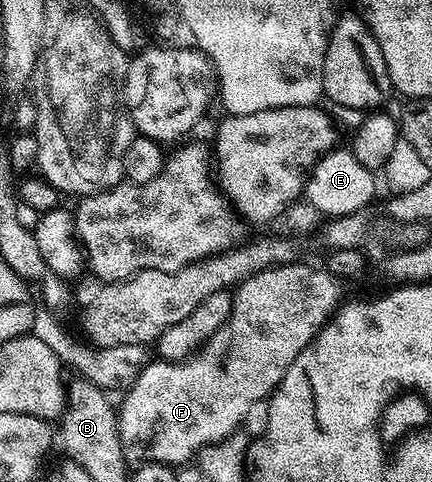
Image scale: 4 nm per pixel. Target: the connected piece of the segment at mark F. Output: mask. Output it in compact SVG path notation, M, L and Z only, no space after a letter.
M296 261L294 263L286 263L280 267L270 267L261 273L257 273L253 277L249 277L246 281L234 288L231 295L231 312L229 317L221 325L221 329L217 329L205 342L198 351L187 356L186 359L178 361L153 361L148 362L146 366L140 369L139 376L133 381L131 387L126 388L123 404L117 407L117 422L119 424L119 437L124 444L144 443L147 446L146 458L153 463L162 463L164 465L176 465L175 463L187 463L191 458L193 460L204 449L210 448L210 443L219 443L222 439L227 439L243 422L247 419L247 414L258 405L262 404L278 387L279 382L285 377L285 373L289 369L289 365L293 365L293 361L301 353L301 349L305 349L315 340L315 335L322 329L328 319L335 313L339 299L340 284L337 279L325 271L322 266L310 267L304 261Z

